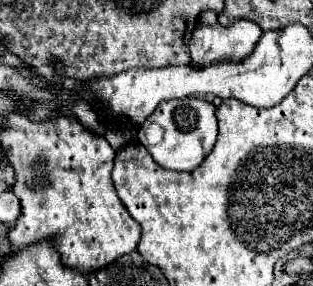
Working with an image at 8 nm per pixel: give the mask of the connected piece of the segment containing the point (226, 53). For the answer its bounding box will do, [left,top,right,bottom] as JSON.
[190,20,262,68]

